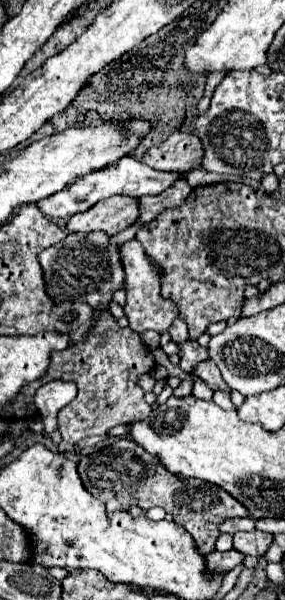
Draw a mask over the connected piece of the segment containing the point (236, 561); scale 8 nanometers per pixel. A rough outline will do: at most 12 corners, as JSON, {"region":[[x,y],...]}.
{"region":[[235,549],[205,555],[207,575],[225,575],[241,565],[245,555]]}

